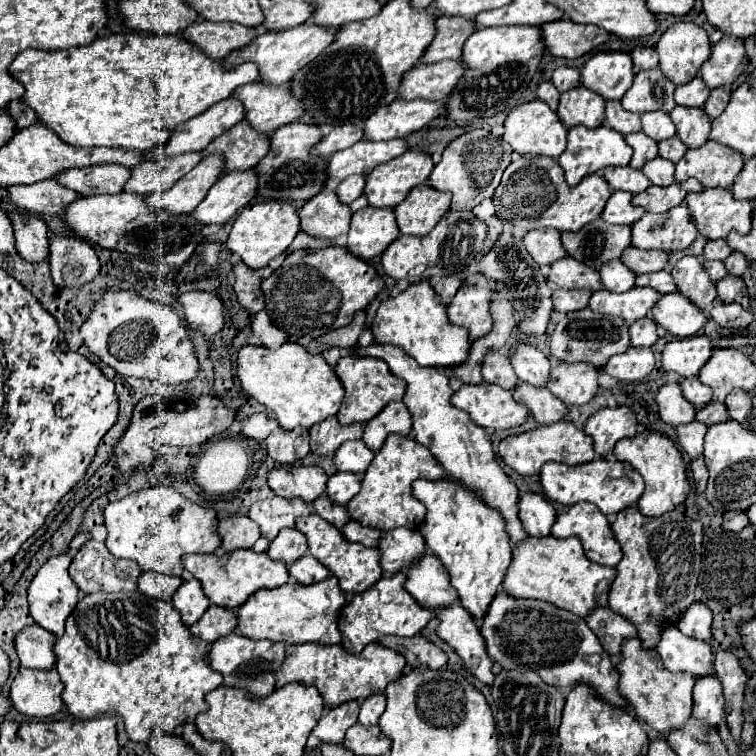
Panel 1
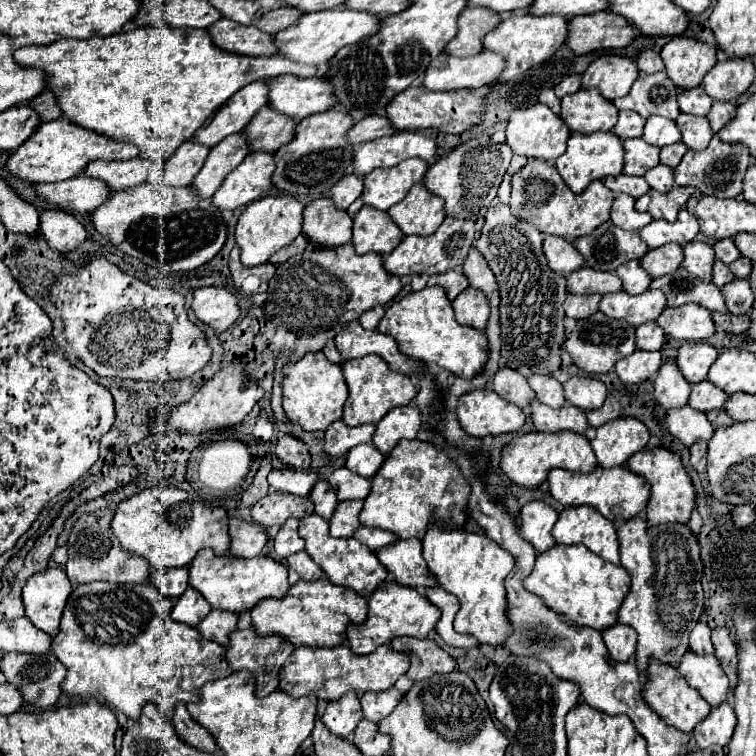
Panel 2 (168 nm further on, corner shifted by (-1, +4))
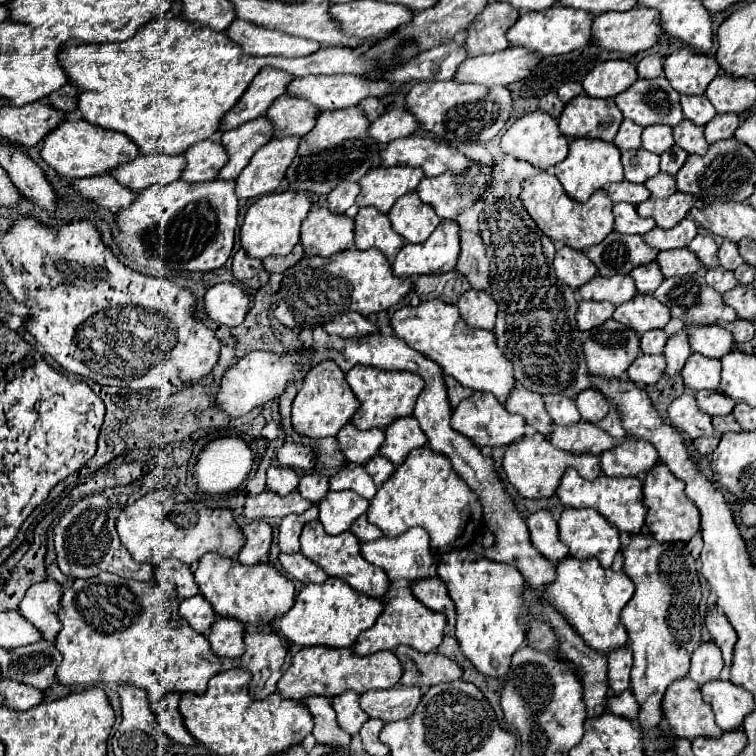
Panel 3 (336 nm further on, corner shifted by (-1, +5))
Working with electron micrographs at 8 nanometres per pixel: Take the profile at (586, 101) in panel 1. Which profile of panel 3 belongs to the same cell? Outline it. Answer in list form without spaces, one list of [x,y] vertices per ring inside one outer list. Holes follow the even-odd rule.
[[[579,95],[565,105],[559,117],[559,129],[565,137],[573,139],[597,137],[603,141],[613,141],[621,121],[623,113],[619,111],[613,99],[595,99]]]

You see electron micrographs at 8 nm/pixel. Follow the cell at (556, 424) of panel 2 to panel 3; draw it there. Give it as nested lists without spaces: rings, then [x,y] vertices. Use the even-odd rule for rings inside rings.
[[[589,421],[567,425],[567,429],[561,429],[561,425],[553,425],[549,441],[565,451],[593,453],[593,455],[599,455],[617,443],[611,435],[607,435],[603,429],[599,429],[595,423]]]

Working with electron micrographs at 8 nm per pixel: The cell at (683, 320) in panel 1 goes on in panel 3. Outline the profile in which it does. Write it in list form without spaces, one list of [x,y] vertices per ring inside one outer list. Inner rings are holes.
[[[685,325],[689,345],[695,353],[721,359],[733,349],[731,333],[721,325]]]

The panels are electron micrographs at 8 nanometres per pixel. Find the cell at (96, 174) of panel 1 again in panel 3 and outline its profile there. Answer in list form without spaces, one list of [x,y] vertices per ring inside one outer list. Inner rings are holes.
[[[139,155],[135,161],[127,161],[119,165],[119,169],[111,169],[111,175],[127,189],[141,191],[149,185],[167,185],[179,179],[185,167],[183,155]]]

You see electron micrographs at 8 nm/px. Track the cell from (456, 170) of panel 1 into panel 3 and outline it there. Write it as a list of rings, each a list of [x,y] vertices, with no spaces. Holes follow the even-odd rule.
[[[471,161],[469,169],[465,169],[459,175],[441,173],[439,177],[423,177],[419,187],[417,187],[417,193],[419,193],[421,201],[429,203],[441,219],[457,219],[459,213],[463,213],[465,209],[473,207],[481,195],[491,191],[491,181],[493,181],[493,171],[483,167],[477,161]]]

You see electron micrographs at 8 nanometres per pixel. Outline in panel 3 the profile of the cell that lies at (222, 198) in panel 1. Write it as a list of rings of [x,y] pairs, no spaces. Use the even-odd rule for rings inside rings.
[[[299,137],[271,139],[249,161],[249,165],[235,179],[237,199],[253,199],[275,191],[291,165]]]

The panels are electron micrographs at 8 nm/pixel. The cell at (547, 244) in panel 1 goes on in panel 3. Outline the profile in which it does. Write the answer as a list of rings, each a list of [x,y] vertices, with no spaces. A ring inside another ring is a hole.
[[[559,247],[553,259],[555,275],[569,287],[577,289],[583,283],[587,283],[591,277],[597,275],[595,265],[589,261],[589,257],[583,251]]]

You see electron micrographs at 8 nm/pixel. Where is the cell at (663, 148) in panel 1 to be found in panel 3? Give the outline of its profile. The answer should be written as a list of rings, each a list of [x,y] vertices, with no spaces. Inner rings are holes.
[[[673,145],[667,153],[661,155],[661,171],[669,173],[669,175],[677,175],[677,171],[683,167],[687,159],[687,153],[683,149],[679,149],[677,145]]]

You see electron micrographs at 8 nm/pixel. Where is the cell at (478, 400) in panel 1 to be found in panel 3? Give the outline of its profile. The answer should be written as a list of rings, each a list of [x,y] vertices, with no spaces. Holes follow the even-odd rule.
[[[473,393],[471,397],[463,399],[459,407],[453,411],[451,427],[467,437],[473,439],[475,445],[485,447],[485,445],[509,445],[511,441],[517,441],[525,435],[525,419],[521,415],[509,413],[505,405],[501,405],[491,393]]]

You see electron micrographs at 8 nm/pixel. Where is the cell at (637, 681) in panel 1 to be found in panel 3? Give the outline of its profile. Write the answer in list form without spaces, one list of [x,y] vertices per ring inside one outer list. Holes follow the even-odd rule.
[[[683,677],[673,681],[663,697],[663,717],[677,737],[693,741],[695,737],[719,737],[723,733],[715,725],[711,705],[701,699],[697,681]]]

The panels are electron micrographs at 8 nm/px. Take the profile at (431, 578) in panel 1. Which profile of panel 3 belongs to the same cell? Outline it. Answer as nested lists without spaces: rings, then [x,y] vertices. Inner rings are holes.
[[[413,527],[407,533],[393,537],[393,539],[379,539],[379,541],[369,541],[369,543],[361,543],[363,549],[363,557],[367,557],[367,561],[371,561],[373,565],[379,565],[385,569],[387,577],[391,581],[395,579],[407,579],[407,581],[419,581],[419,579],[427,579],[435,575],[435,557],[429,545],[429,535],[421,529],[421,527]]]

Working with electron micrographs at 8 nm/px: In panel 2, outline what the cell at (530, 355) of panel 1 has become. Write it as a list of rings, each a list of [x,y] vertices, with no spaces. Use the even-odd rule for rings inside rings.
[[[535,376],[529,378],[529,386],[535,390],[537,400],[541,404],[547,404],[555,410],[565,406],[565,396],[563,396],[563,386],[555,380],[555,378],[543,378],[543,376]]]

